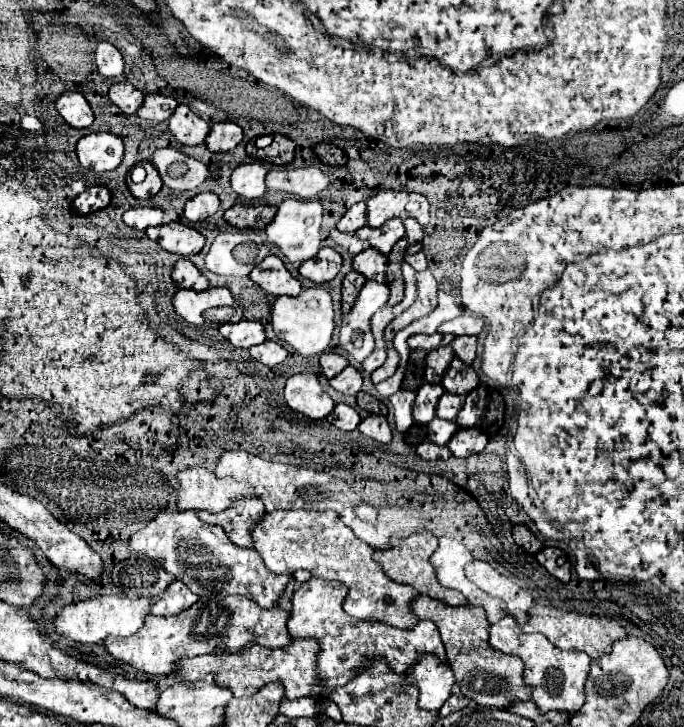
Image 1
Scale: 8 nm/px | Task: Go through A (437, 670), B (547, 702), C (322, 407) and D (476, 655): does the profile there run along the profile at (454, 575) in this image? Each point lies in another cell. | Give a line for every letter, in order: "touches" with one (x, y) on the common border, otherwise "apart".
A: apart
B: touches (499, 620)
C: apart
D: touches (484, 609)

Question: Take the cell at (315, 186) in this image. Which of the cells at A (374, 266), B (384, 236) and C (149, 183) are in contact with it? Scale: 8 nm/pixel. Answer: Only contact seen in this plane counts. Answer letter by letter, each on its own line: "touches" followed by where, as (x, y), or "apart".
A: apart
B: apart
C: apart

